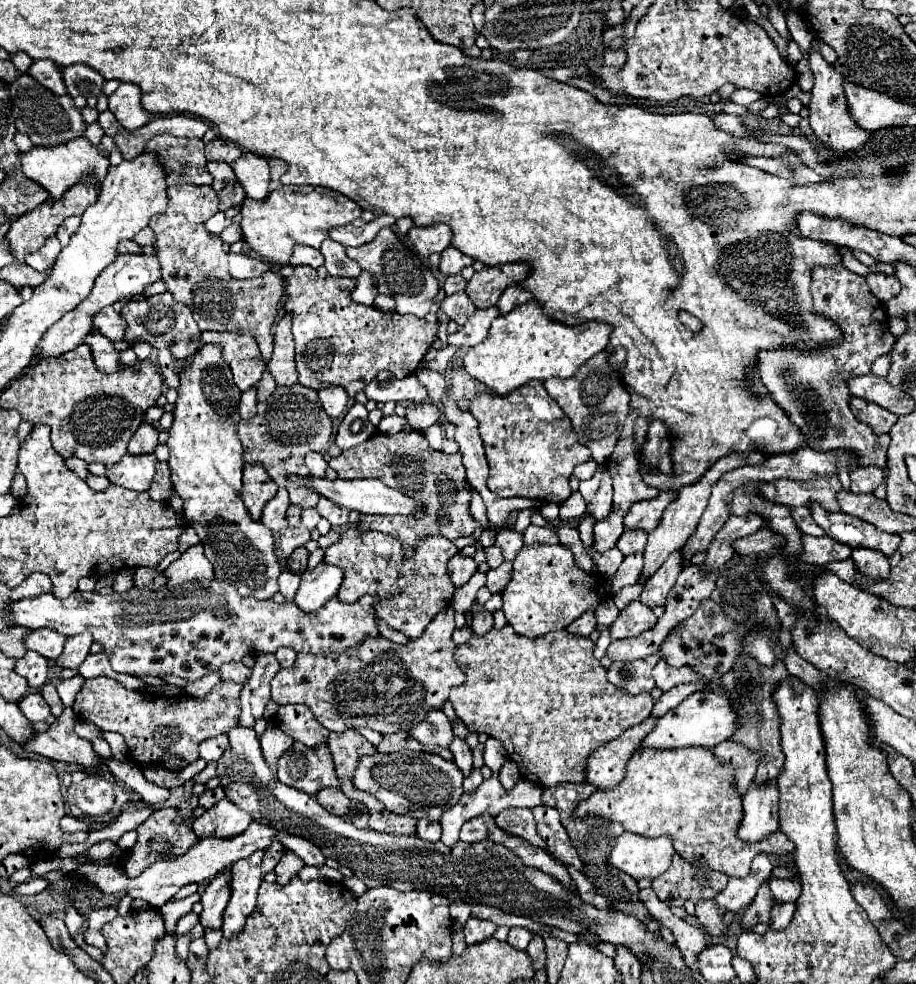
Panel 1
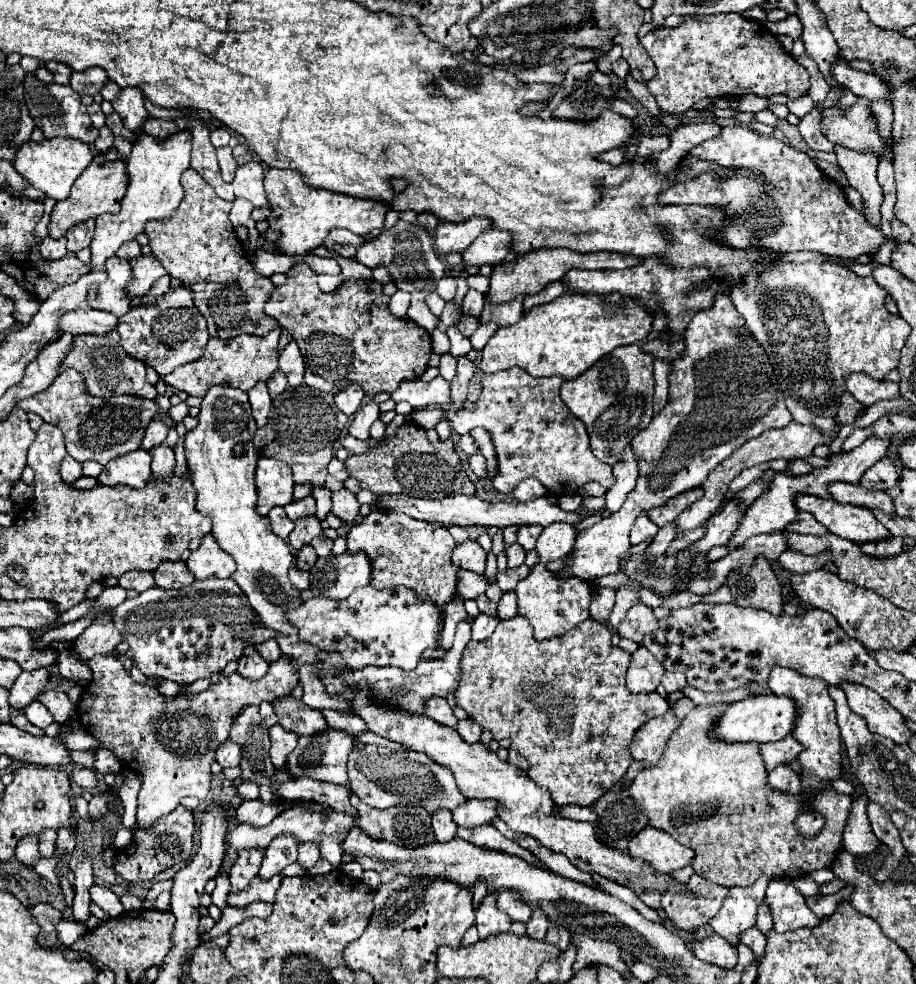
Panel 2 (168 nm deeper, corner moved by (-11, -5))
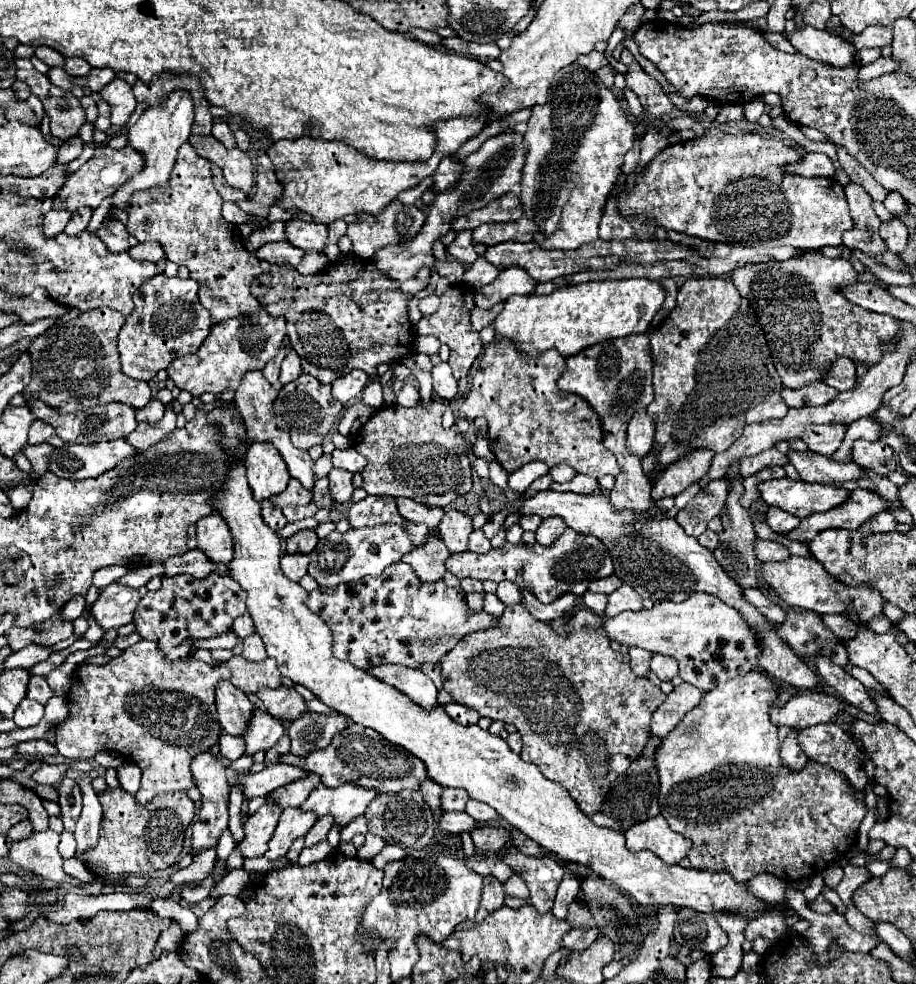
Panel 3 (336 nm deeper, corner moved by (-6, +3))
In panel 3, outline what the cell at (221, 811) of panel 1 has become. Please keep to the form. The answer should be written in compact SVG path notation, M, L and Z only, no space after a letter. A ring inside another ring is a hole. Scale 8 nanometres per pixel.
M307 773L305 779L299 779L299 781L293 781L291 785L285 785L285 787L279 787L275 789L271 795L267 795L267 803L271 805L277 805L281 809L287 809L287 807L299 807L307 795L321 783L321 779L315 775L315 773Z

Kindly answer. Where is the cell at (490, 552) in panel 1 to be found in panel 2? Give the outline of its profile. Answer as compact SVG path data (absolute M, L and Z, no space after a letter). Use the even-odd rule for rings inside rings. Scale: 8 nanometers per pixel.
M512 543L512 545L506 549L506 553L508 553L508 567L518 567L518 565L522 565L522 563L524 563L526 551L524 551L524 547L522 547L522 545Z

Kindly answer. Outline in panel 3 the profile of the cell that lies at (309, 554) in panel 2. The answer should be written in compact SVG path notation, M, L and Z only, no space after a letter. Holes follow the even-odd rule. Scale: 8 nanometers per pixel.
M305 529L305 531L297 531L295 535L291 535L285 541L285 549L287 553L311 553L317 545L317 533L313 529Z

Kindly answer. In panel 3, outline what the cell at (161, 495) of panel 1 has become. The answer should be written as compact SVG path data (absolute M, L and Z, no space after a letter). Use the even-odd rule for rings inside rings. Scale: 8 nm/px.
M167 411L165 417L155 425L139 423L137 429L131 433L131 437L127 437L127 441L131 441L131 445L137 447L137 451L149 449L149 445L157 445L163 437L175 431L175 419L177 415L173 411Z

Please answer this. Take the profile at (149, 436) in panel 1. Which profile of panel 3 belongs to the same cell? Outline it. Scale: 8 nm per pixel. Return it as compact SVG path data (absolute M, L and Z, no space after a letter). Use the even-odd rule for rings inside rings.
M151 399L143 409L137 411L137 421L139 423L149 423L149 425L155 425L155 421L163 419L163 413L165 413L165 407L159 399Z

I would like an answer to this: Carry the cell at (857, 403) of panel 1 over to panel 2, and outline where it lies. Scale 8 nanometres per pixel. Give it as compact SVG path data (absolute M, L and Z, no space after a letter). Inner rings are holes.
M846 391L840 397L840 407L836 411L836 421L846 423L846 425L854 425L854 421L860 419L860 409L864 409L864 405L856 403L856 399Z

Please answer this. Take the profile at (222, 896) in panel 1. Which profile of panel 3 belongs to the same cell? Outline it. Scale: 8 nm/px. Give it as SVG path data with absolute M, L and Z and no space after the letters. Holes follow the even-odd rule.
M263 805L257 813L247 817L247 821L243 823L245 837L237 843L237 849L245 859L261 857L267 851L267 843L277 827L279 815L281 809L277 809L275 805Z

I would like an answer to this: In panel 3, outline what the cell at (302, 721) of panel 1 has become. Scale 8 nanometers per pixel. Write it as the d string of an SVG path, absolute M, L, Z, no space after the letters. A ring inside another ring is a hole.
M281 685L277 689L261 689L257 697L265 703L267 713L283 723L291 723L309 711L305 699L293 687Z

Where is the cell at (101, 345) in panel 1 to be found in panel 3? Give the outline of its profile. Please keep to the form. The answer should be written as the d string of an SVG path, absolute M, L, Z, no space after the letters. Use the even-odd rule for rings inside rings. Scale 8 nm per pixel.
M93 309L81 313L79 317L57 321L27 349L33 363L33 379L25 393L35 393L41 401L57 407L61 413L75 413L79 411L77 405L83 409L111 401L121 401L137 409L147 405L151 401L149 383L127 377L119 365L117 335L123 323L125 315L115 309ZM67 379L69 385L79 385L81 393L73 393L73 389L65 387L63 381Z

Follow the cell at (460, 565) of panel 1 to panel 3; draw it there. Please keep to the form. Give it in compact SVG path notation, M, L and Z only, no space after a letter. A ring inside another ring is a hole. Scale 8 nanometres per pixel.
M447 509L445 517L439 523L439 535L445 541L449 553L467 551L467 539L471 535L471 519L455 509Z

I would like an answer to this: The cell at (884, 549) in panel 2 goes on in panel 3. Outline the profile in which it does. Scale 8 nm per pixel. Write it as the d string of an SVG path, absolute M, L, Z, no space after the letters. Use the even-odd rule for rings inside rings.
M883 511L875 517L871 517L871 521L865 521L859 531L863 533L891 533L897 529L897 521L889 511Z

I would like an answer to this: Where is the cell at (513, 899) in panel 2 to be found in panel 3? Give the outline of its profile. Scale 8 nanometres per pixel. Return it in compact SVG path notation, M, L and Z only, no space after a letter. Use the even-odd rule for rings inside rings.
M511 875L505 883L503 883L503 891L505 895L509 897L519 897L519 899L528 899L529 898L529 889L523 879L519 879L517 875Z

